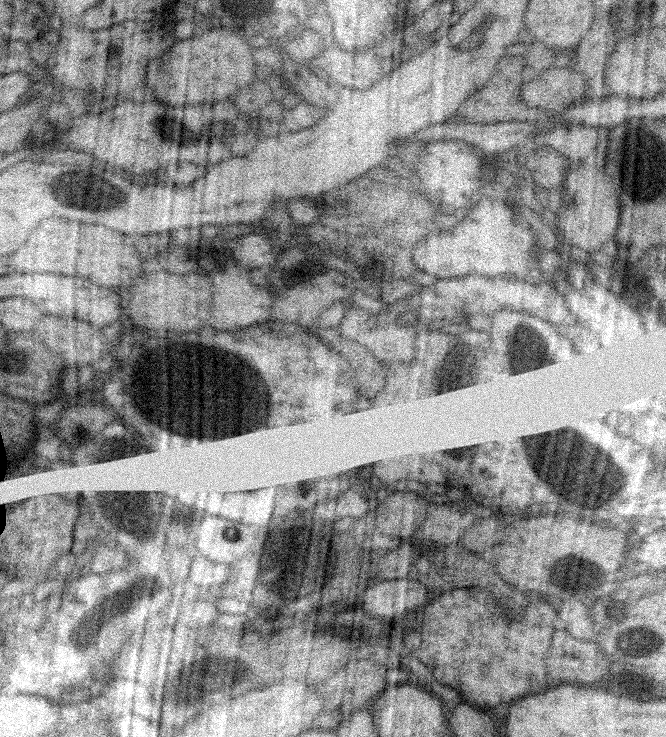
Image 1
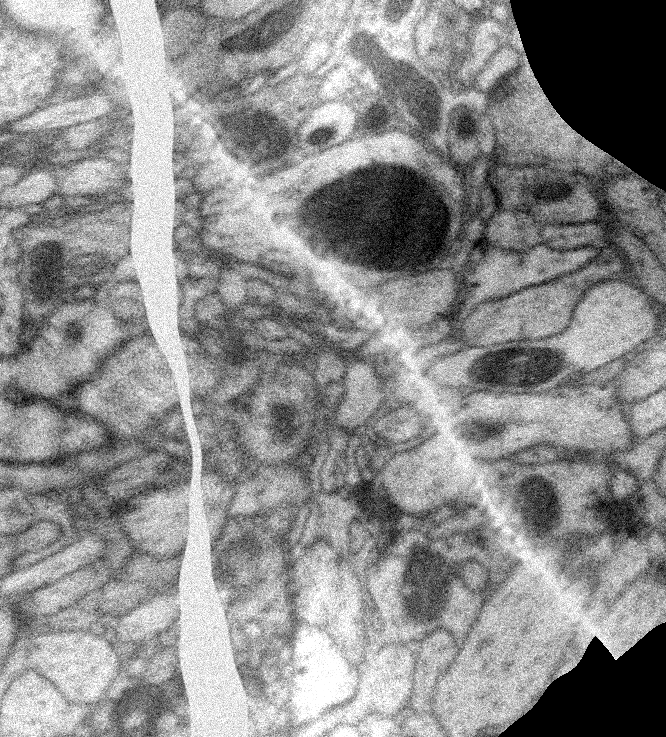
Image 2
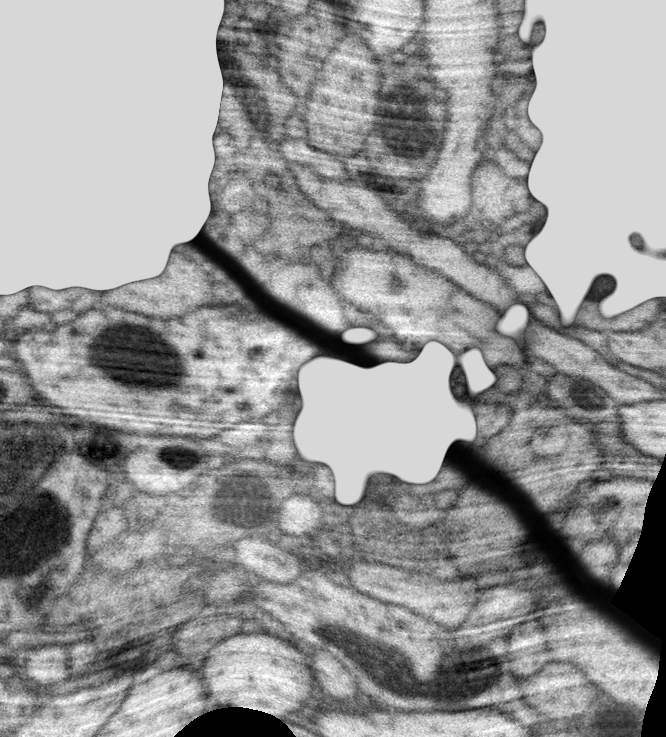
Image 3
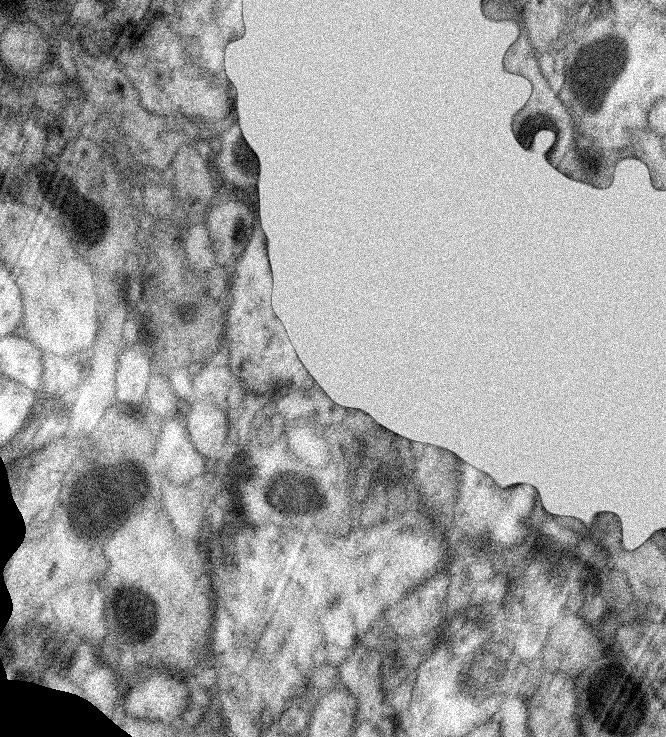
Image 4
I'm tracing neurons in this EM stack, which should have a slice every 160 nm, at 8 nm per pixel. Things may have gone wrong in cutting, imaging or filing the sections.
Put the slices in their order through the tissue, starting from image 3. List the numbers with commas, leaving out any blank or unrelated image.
3, 2, 1, 4

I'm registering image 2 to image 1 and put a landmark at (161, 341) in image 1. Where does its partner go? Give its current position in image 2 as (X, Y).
(427, 258)

